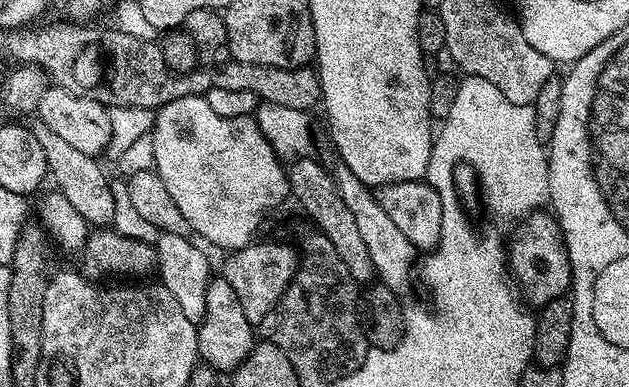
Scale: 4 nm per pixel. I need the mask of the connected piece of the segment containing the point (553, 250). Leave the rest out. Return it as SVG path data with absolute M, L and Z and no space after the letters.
M547 211L528 213L516 225L519 226L511 237L511 249L509 245L510 276L528 306L548 305L571 288L571 264L563 242L563 232L559 229L558 220Z

